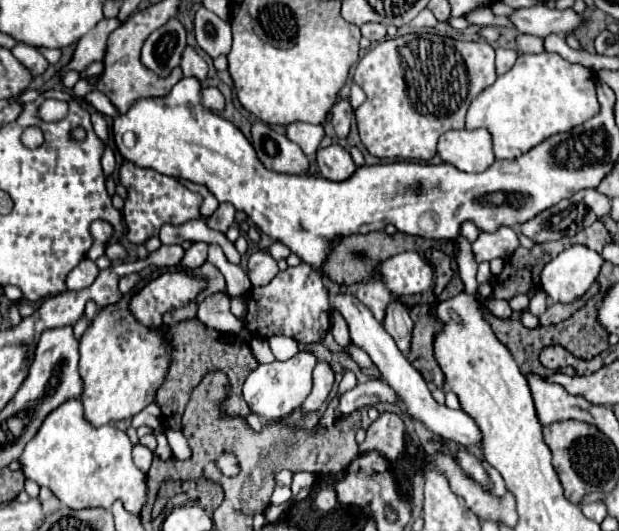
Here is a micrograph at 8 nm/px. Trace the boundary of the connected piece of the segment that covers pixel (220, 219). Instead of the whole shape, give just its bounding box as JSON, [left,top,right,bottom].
[205,203,235,233]

